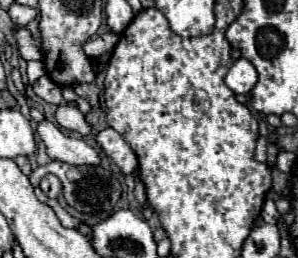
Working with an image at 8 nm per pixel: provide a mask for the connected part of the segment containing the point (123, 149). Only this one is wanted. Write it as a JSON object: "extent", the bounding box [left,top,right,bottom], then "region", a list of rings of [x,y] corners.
{"extent":[94,127,138,175],"region":[[[106,127],[102,129],[94,141],[100,145],[100,149],[104,151],[104,155],[108,155],[124,175],[130,175],[134,173],[138,161],[136,161],[136,155],[134,151],[130,149],[130,145],[122,139],[120,133],[116,133],[112,127]]]}

